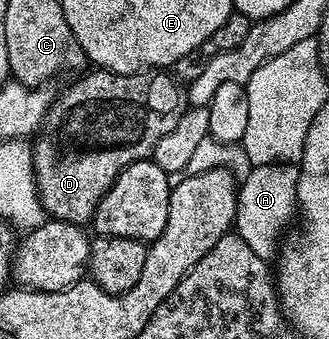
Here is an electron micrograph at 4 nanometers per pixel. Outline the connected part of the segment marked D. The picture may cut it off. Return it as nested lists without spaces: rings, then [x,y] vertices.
[[[142,70],[131,74],[89,71],[77,78],[82,80],[75,81],[62,96],[60,93],[54,99],[49,113],[45,115],[45,123],[31,144],[33,171],[37,173],[41,203],[45,205],[48,215],[54,220],[82,226],[92,221],[97,203],[103,194],[107,194],[115,178],[119,178],[127,166],[150,159],[155,142],[159,142],[163,134],[171,134],[171,130],[175,130],[187,107],[186,89],[168,71]]]

